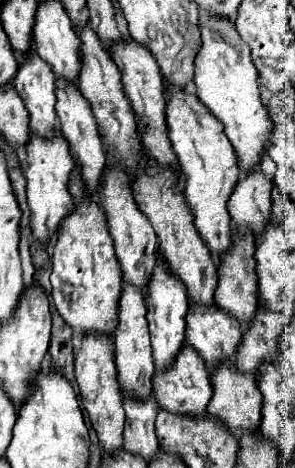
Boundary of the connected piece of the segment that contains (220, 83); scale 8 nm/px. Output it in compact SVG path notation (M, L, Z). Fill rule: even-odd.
M205 17L199 25L199 31L201 49L197 53L197 69L193 77L197 97L223 123L225 135L237 153L239 169L247 173L261 161L263 151L269 147L271 133L271 119L265 105L261 103L257 85L257 69L251 63L249 49L243 45L243 39L239 37L233 21L227 21L225 17Z

